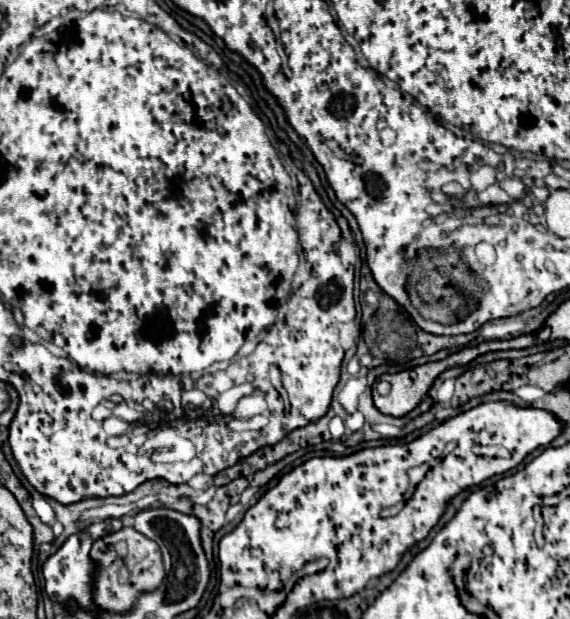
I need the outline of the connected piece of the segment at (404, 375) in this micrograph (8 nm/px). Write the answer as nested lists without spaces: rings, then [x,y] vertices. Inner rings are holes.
[[[512,338],[512,340],[488,340],[488,342],[482,342],[482,344],[474,346],[474,348],[464,348],[464,350],[460,350],[460,352],[454,352],[454,354],[450,354],[450,356],[446,356],[444,360],[438,360],[438,362],[426,362],[426,364],[422,364],[422,366],[414,366],[414,368],[410,368],[410,370],[398,372],[398,374],[382,374],[382,376],[376,378],[376,382],[374,382],[374,386],[372,386],[374,404],[376,404],[376,408],[378,408],[380,412],[400,418],[400,416],[408,414],[412,408],[416,408],[416,406],[422,402],[422,398],[428,394],[428,388],[432,386],[432,382],[436,380],[436,376],[442,374],[444,370],[454,368],[454,366],[470,364],[476,356],[486,354],[486,352],[492,352],[492,350],[510,350],[510,348],[518,348],[518,338]],[[380,380],[388,380],[388,382],[392,384],[392,388],[390,388],[390,392],[388,392],[386,396],[380,396],[380,394],[376,392],[376,384],[378,384]]]

